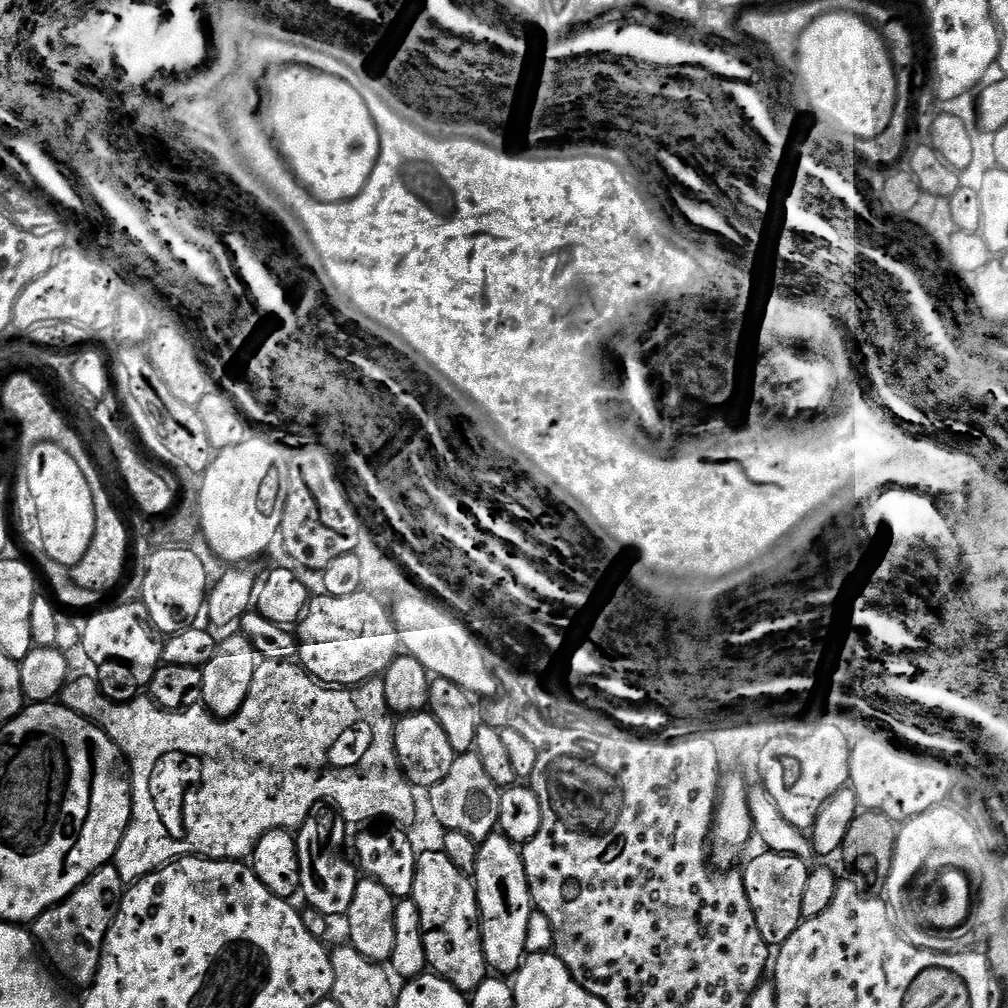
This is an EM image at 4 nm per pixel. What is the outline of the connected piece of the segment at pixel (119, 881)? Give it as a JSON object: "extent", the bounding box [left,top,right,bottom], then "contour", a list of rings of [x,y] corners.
{"extent":[30,863,125,990],"contour":[[[115,863],[104,864],[97,872],[90,874],[90,878],[82,882],[78,890],[74,890],[65,900],[46,910],[46,914],[33,920],[30,925],[37,945],[50,964],[52,959],[51,967],[57,973],[60,971],[70,983],[77,984],[81,990],[91,988],[96,981],[106,934],[114,918],[120,913],[120,903],[125,891],[124,879],[122,874],[118,874]]]}

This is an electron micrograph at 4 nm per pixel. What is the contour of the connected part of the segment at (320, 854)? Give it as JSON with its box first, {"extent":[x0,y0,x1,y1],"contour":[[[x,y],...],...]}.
{"extent":[295,814,358,918],"contour":[[[313,814],[295,833],[298,858],[302,866],[300,890],[303,899],[308,899],[307,907],[321,911],[329,918],[343,917],[350,910],[350,902],[354,902],[354,890],[358,879],[357,865],[353,861],[351,864],[344,853],[345,821],[335,815],[332,816]]]}

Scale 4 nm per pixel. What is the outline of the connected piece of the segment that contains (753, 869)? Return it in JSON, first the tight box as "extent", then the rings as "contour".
{"extent":[742,850,810,946],"contour":[[[764,850],[761,853],[761,856],[754,857],[742,868],[742,875],[762,938],[770,946],[779,946],[786,942],[786,938],[790,938],[790,934],[794,934],[794,930],[798,930],[805,919],[802,898],[806,891],[810,864],[805,857],[792,856],[783,850]]]}

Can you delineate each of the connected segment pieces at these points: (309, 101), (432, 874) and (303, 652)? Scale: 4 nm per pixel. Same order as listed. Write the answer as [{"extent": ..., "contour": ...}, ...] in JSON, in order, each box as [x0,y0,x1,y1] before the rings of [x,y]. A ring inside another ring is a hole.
[{"extent":[264,65,380,203],"contour":[[[288,65],[267,75],[264,98],[266,122],[273,142],[293,175],[313,197],[330,203],[346,202],[365,189],[373,166],[377,164],[380,135],[360,90],[336,75],[314,71],[306,65]]]},{"extent":[410,850,490,994],"contour":[[[442,850],[421,851],[416,858],[414,890],[410,898],[418,906],[422,918],[422,934],[426,946],[428,968],[435,975],[441,976],[446,982],[454,985],[459,992],[471,994],[474,990],[478,990],[478,986],[482,986],[482,982],[488,979],[490,969],[486,955],[483,954],[478,894],[473,877],[469,873],[458,870],[458,866],[454,866],[454,862],[450,862],[450,858],[446,858]]]},{"extent":[298,590,402,688],"contour":[[[365,590],[342,597],[313,595],[298,625],[300,667],[321,684],[341,688],[383,677],[390,662],[402,652],[396,621],[383,602],[379,595]]]}]

